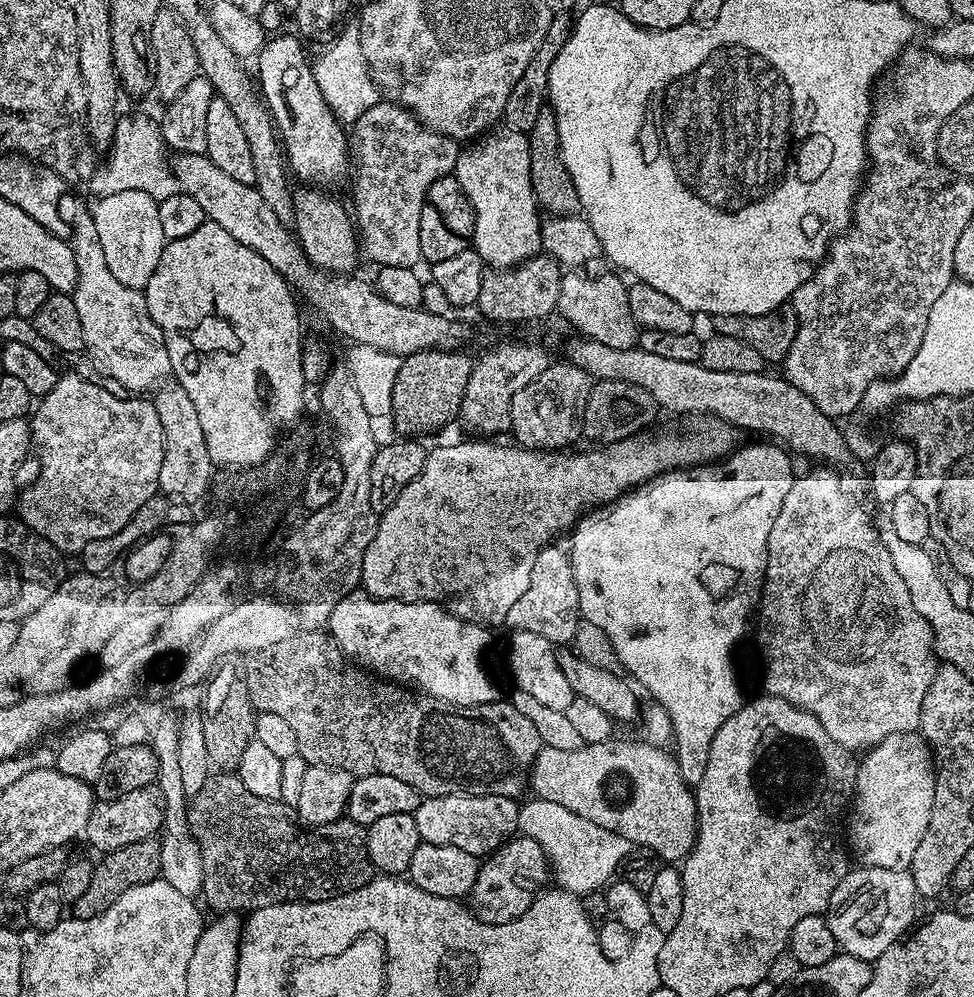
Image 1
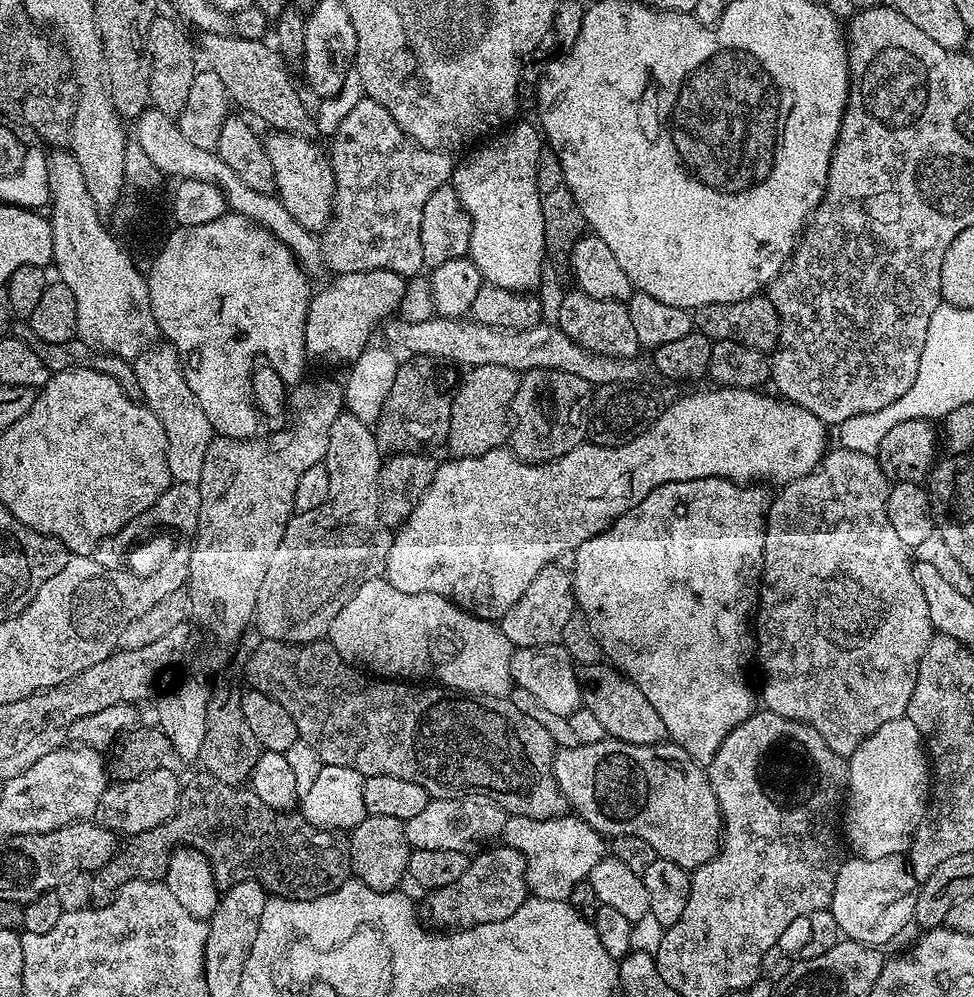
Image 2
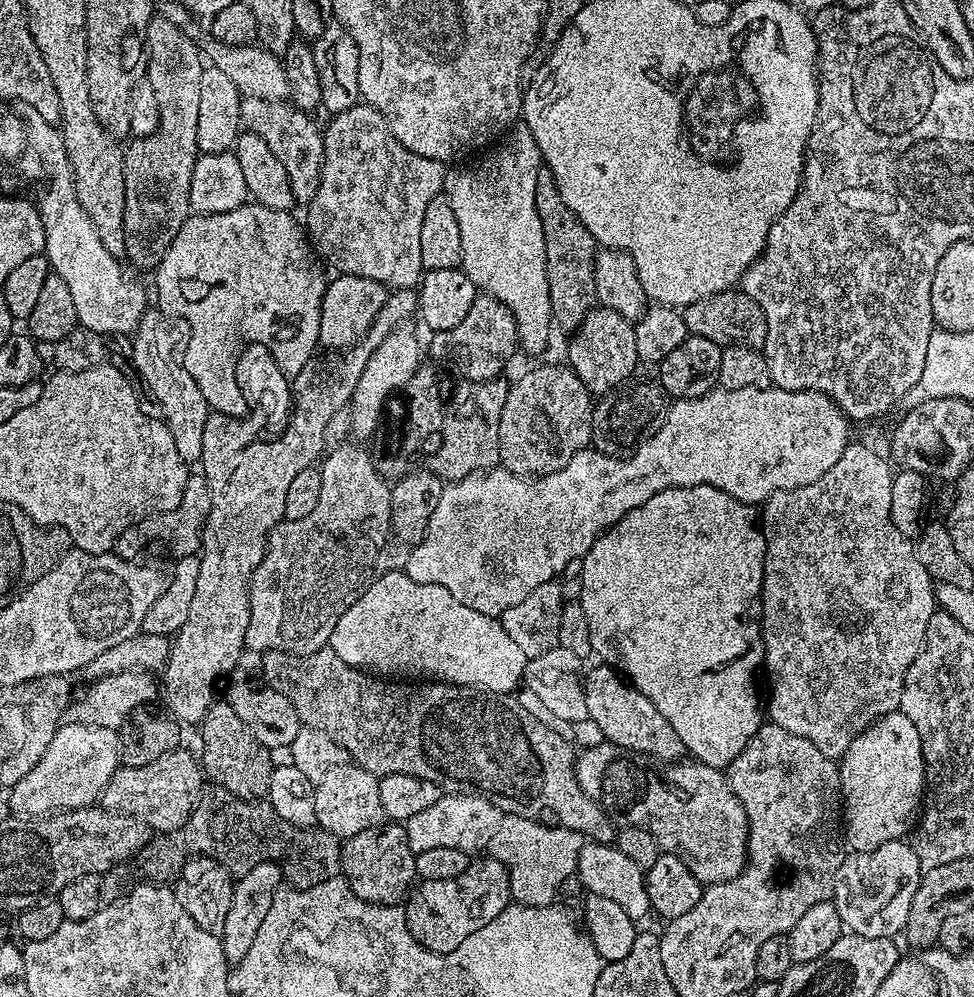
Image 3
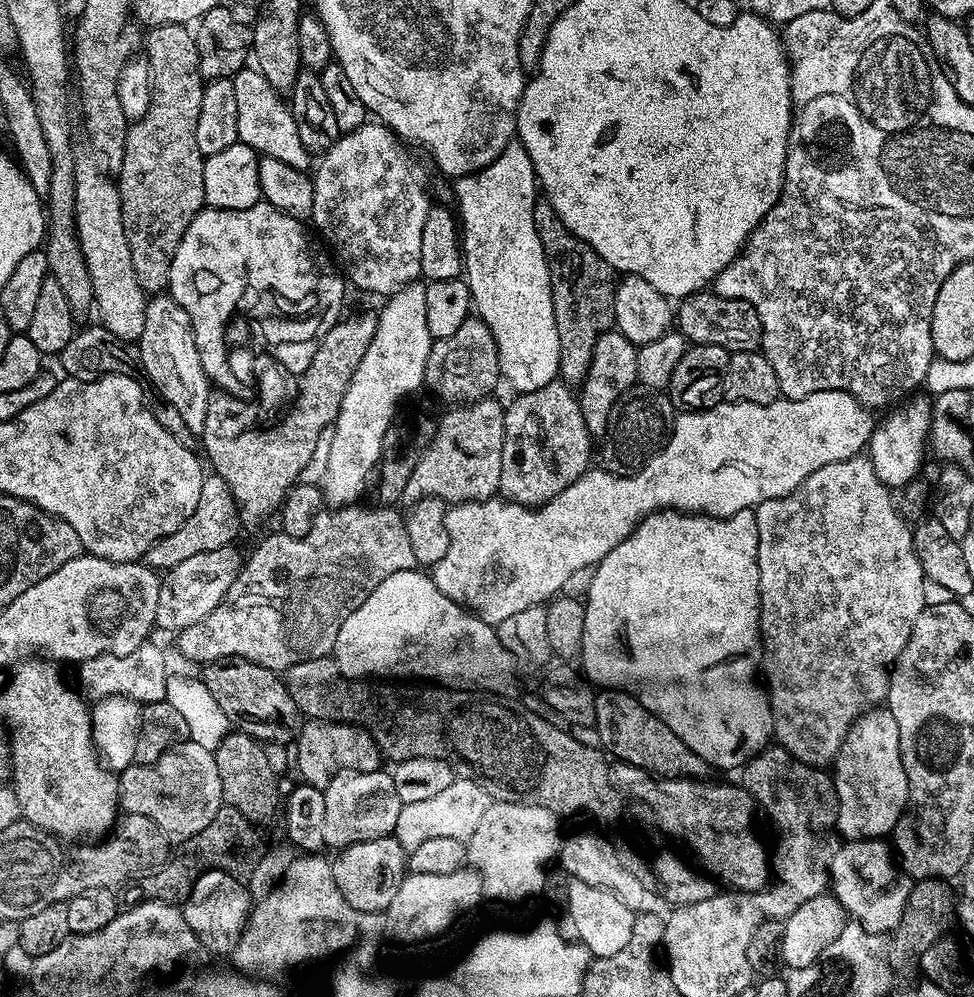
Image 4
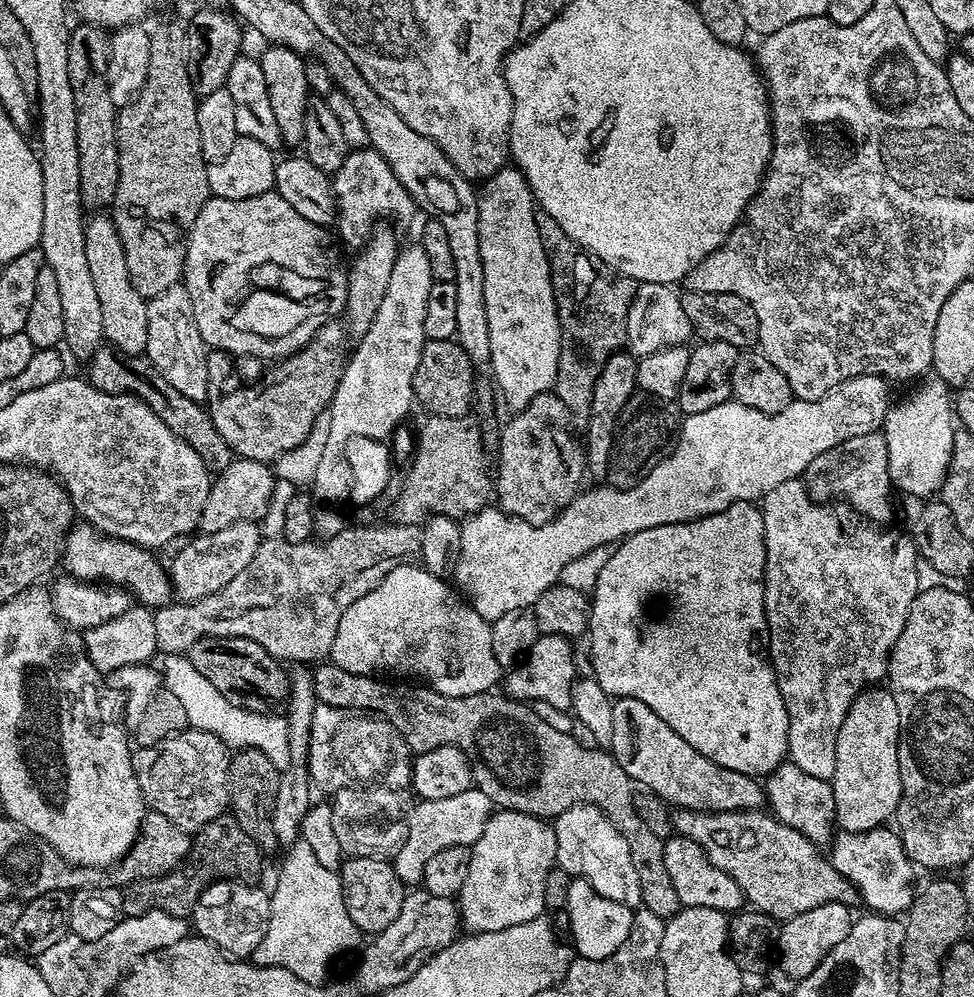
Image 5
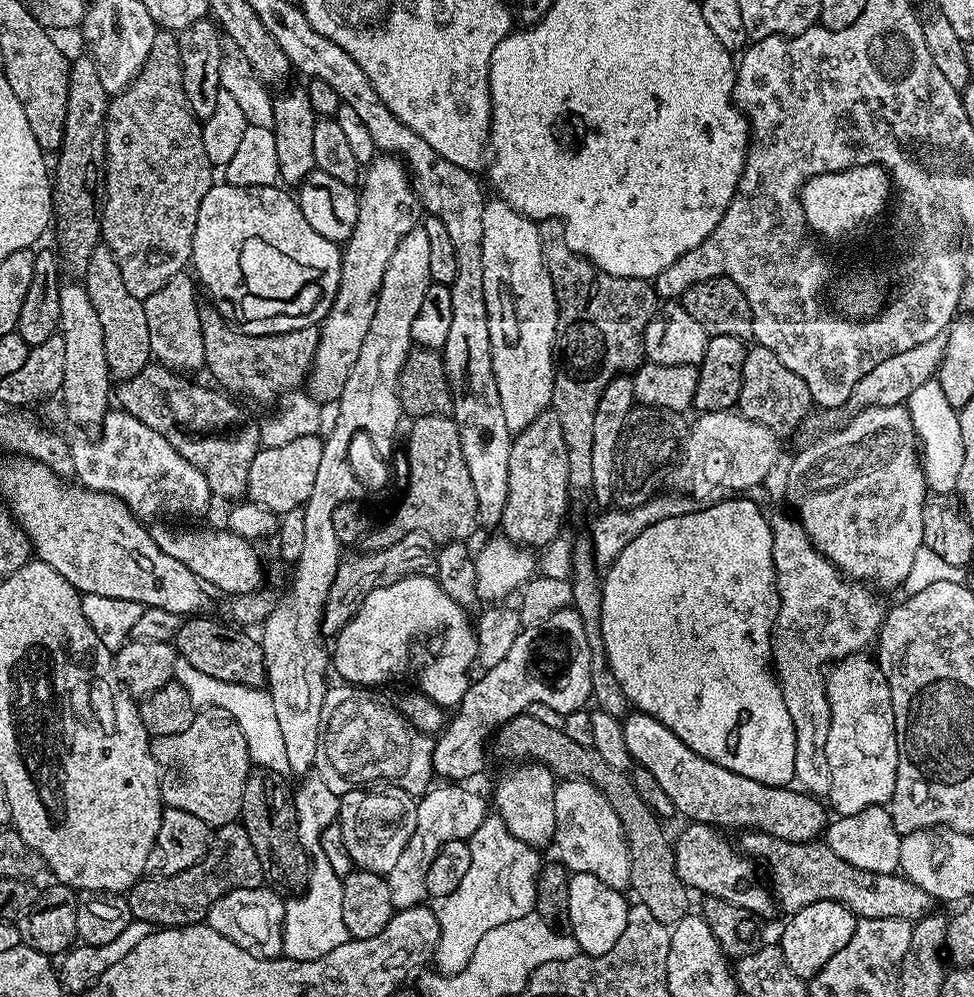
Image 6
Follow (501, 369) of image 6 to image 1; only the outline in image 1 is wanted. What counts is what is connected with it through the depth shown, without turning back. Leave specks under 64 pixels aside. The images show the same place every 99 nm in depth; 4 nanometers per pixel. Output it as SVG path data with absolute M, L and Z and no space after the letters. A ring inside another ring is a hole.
M507 126L489 128L487 132L475 137L467 146L461 147L454 175L456 181L462 186L462 190L466 190L466 198L470 198L472 203L472 209L476 215L472 244L476 253L484 260L485 265L496 270L514 268L523 260L528 260L541 251L542 212L537 205L536 195L532 189L530 142L526 132L519 132Z

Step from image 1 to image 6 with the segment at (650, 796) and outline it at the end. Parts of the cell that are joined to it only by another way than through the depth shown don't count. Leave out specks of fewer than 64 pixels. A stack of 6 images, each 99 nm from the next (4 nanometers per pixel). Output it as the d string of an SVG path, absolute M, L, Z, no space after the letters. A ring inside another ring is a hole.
M751 830L741 831L739 836L740 851L768 867L768 876L772 879L770 891L777 905L783 911L785 908L785 913L797 912L814 902L838 902L862 920L898 918L915 922L933 911L933 898L922 886L914 886L914 882L896 872L874 874L870 870L858 870L858 866L850 866L850 862L838 858L826 842L786 842Z

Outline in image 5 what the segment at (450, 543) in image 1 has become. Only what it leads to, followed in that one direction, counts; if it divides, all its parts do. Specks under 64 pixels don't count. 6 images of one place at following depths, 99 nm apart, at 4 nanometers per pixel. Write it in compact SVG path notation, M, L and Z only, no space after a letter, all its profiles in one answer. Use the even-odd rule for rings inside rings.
M855 376L827 392L821 400L793 399L780 412L763 412L745 404L729 402L714 406L714 410L702 410L702 414L684 416L680 438L672 449L672 455L658 462L658 466L654 466L654 470L650 470L650 474L646 474L638 486L592 486L596 488L589 492L581 491L546 524L519 520L496 506L483 508L460 524L460 553L454 569L455 587L475 612L489 622L502 618L502 614L509 610L532 608L536 599L559 581L568 562L595 547L613 545L626 536L650 530L654 526L681 524L697 520L699 516L718 514L740 500L759 501L765 492L774 490L774 486L781 482L803 477L818 454L826 454L826 450L855 436L877 431L883 425L890 407L888 387L890 384L885 377Z

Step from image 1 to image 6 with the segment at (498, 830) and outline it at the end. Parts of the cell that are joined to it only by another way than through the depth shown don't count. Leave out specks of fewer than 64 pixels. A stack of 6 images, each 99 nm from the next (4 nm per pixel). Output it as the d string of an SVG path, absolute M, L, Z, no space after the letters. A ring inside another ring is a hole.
M444 782L439 786L441 788L429 787L428 791L419 797L416 805L414 834L410 834L410 842L406 842L406 850L402 850L398 863L386 874L393 909L413 908L419 904L424 904L429 899L426 890L426 870L430 870L430 862L434 862L434 854L438 854L438 850L446 842L468 840L474 834L474 830L478 830L478 826L482 826L484 821L486 809L484 809L484 800L478 793L471 792L468 786L460 782Z

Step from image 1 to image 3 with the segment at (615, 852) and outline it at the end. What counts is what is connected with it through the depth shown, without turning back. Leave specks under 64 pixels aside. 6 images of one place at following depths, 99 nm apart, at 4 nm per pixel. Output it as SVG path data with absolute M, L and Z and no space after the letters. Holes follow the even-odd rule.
M505 815L494 838L490 838L487 851L491 859L507 866L508 889L515 903L524 904L528 908L547 908L559 897L560 884L566 882L566 878L576 875L578 858L585 843L585 837L569 828Z

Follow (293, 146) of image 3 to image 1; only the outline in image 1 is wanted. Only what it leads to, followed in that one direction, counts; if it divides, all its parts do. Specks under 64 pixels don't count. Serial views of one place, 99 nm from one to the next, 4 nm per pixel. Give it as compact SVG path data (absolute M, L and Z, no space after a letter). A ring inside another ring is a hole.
M300 186L293 191L294 232L312 264L327 272L348 274L355 269L352 267L356 264L356 256L358 260L358 233L346 204L344 209L343 202L335 200L328 192L331 191L320 186Z

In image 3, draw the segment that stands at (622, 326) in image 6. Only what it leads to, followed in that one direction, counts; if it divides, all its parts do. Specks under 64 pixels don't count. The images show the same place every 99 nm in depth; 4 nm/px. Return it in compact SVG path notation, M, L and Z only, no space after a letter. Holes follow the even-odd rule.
M547 166L541 167L538 186L534 186L534 206L538 210L538 222L542 222L542 238L546 242L546 282L550 286L552 319L559 331L561 328L565 334L571 334L597 303L594 262L598 245L590 230L580 224L578 214L562 202L562 194L558 194L558 186Z

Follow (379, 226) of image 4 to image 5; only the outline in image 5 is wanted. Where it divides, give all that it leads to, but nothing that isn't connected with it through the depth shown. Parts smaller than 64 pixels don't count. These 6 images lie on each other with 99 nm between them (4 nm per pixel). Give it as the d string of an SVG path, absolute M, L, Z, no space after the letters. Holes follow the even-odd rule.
M357 148L349 151L341 168L331 177L332 193L336 199L336 214L340 224L340 236L352 247L364 247L375 220L383 216L393 216L396 220L408 220L417 211L416 202L411 194L398 182L394 170L373 148Z

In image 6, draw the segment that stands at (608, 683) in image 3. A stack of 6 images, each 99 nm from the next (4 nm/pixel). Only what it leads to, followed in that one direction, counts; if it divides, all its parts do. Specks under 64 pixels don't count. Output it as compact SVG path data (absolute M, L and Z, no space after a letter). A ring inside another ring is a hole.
M629 711L622 723L626 750L633 761L654 776L662 790L666 790L666 798L670 798L673 809L688 816L684 818L689 821L710 824L721 830L736 828L765 832L786 842L807 844L813 843L819 837L816 835L819 832L821 835L830 823L829 809L817 797L792 786L766 786L762 782L754 782L754 778L742 778L742 774L734 774L726 770L726 766L718 766L718 762L710 762L702 758L702 754L694 754L694 750L690 750L678 734L645 712Z

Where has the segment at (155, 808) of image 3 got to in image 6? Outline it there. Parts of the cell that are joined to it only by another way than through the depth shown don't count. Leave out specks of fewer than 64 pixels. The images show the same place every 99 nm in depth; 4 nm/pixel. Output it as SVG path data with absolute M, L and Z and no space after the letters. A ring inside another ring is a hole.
M205 707L182 734L155 737L150 747L160 777L160 798L167 807L186 810L213 829L239 821L242 790L254 765L242 730L226 710Z

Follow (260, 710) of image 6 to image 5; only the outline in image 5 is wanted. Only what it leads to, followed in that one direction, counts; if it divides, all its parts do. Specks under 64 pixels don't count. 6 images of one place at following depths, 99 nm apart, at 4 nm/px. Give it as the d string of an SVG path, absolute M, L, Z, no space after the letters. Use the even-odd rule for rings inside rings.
M165 653L160 665L163 689L178 699L186 711L189 725L195 731L214 733L228 747L258 748L277 766L283 763L284 755L280 753L278 733L281 717L276 714L248 711L230 702L198 670L194 670L185 653Z

